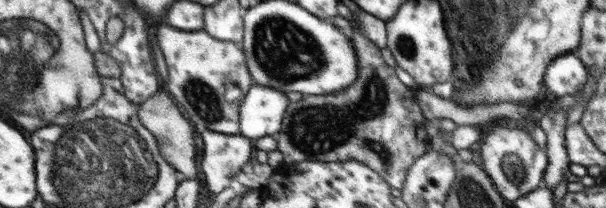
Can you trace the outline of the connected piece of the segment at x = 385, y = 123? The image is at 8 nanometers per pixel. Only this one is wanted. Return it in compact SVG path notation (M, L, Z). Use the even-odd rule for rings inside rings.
M352 28L348 34L352 46L356 48L358 58L358 73L353 84L343 91L331 95L304 95L296 102L290 102L284 113L281 131L277 137L277 152L283 155L284 164L300 161L336 162L359 160L380 174L380 177L392 188L401 190L404 180L416 158L427 152L426 120L416 96L416 90L404 86L394 73L394 67L384 61L381 48L372 43L364 33Z

